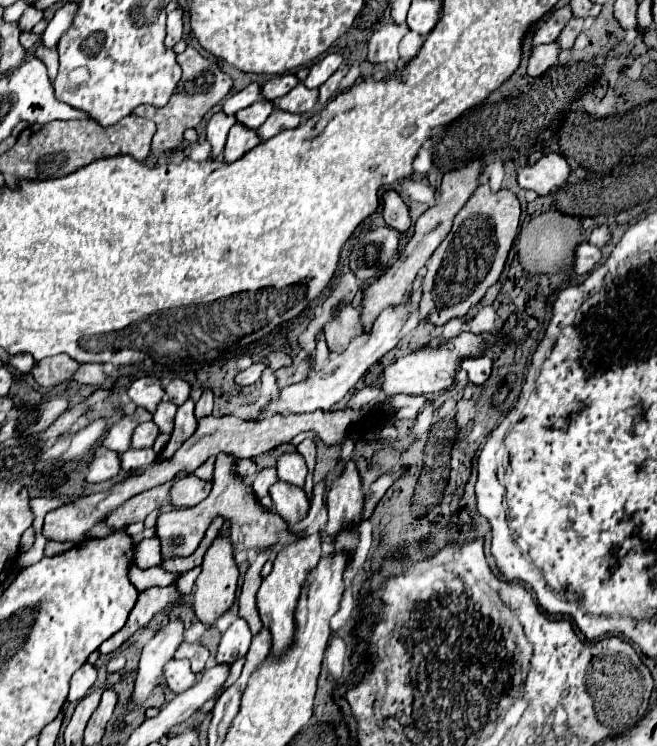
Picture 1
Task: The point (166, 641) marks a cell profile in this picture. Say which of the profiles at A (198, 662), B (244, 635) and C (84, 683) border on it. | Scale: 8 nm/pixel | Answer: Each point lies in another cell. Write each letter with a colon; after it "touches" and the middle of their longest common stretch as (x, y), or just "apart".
A: touches (176, 649)
B: apart
C: apart

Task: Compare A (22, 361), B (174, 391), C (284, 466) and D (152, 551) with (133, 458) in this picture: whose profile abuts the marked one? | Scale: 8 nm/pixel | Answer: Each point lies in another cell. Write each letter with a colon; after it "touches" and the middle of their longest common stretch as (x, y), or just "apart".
A: apart
B: apart
C: apart
D: apart

